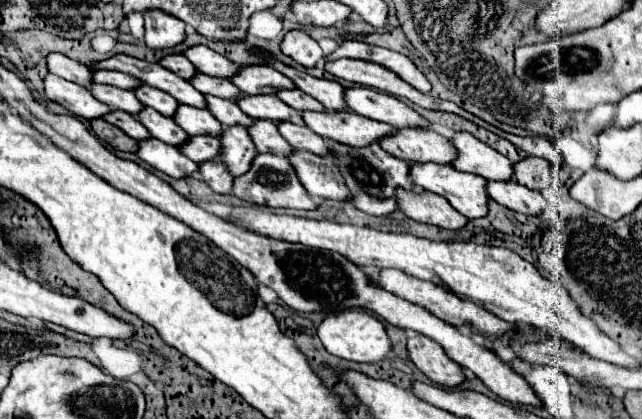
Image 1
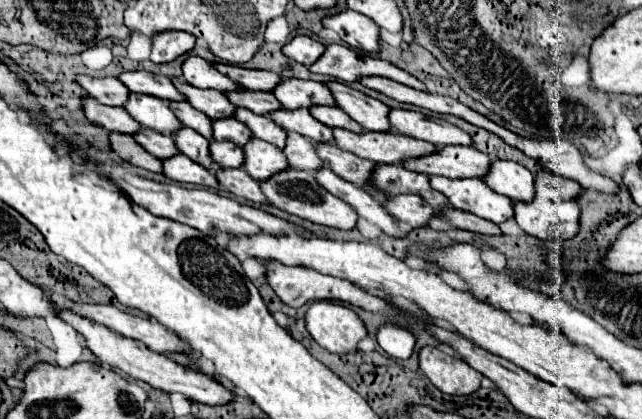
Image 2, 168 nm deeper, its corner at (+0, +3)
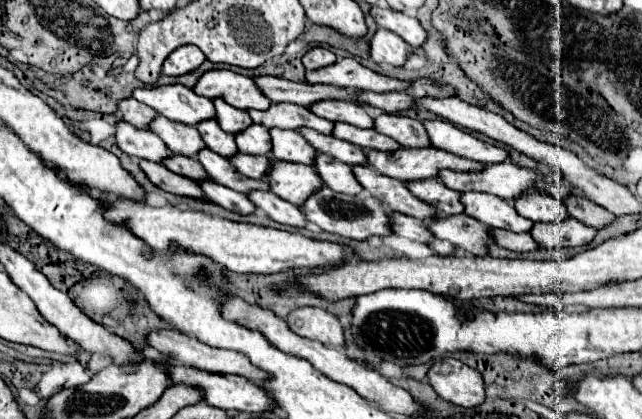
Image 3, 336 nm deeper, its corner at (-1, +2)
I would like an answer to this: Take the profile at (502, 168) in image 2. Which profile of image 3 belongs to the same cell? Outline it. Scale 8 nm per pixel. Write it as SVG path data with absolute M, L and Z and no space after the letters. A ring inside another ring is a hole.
M533 193L533 197L525 197L525 201L517 201L517 213L535 221L535 223L561 223L569 219L567 207L563 201L555 197L545 197L545 193Z

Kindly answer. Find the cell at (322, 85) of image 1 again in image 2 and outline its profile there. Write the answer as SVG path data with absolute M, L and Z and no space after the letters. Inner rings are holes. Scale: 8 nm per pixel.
M326 82L324 86L330 88L332 98L336 100L336 106L342 108L352 120L356 120L366 130L384 132L390 130L390 124L386 120L388 106L380 100L374 100L358 90L352 90L346 84L340 82Z

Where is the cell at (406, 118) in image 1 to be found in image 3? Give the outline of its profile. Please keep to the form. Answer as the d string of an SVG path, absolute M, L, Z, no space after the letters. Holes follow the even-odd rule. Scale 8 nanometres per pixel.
M441 119L435 121L423 121L433 147L455 153L459 157L471 159L471 161L479 161L479 163L503 163L509 159L509 153L499 147L499 145L491 145L487 141L481 141L477 137L473 137L471 133L465 133L463 129L445 123Z

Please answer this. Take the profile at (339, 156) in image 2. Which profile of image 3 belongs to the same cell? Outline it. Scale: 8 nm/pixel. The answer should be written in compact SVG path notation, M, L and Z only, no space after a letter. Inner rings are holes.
M357 165L353 167L353 171L355 177L361 181L363 189L367 189L373 197L377 197L383 205L391 207L393 211L421 221L431 221L439 217L433 205L427 205L425 201L417 199L401 181L377 173L371 165Z

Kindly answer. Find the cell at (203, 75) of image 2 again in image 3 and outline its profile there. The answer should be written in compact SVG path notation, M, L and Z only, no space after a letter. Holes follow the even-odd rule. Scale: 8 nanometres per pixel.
M213 69L207 71L193 89L197 95L203 95L207 99L223 99L229 105L249 111L259 109L267 111L271 105L271 99L263 95L263 91L257 87L257 83L249 77L243 77L239 73L233 73L229 69Z

